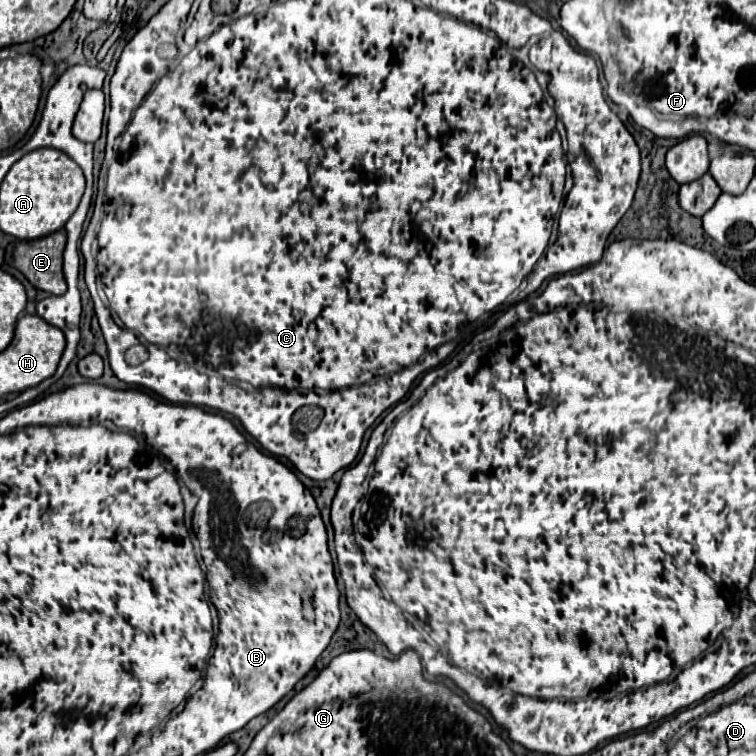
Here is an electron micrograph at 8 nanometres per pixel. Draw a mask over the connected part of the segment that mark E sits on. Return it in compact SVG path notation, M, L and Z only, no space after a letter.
M60 229L56 233L50 233L42 239L34 239L34 241L14 241L6 247L6 257L4 261L18 269L36 289L42 289L46 293L52 295L64 295L66 293L66 281L64 281L64 273L62 273L62 253L66 247L66 231Z

